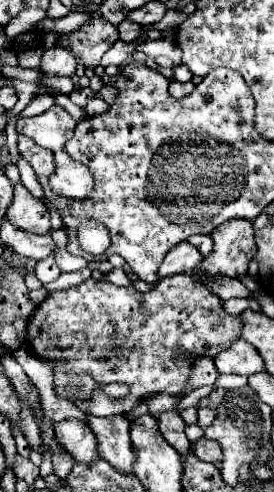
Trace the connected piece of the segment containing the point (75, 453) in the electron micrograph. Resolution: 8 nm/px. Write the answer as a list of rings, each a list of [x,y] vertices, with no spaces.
[[[61,420],[53,422],[55,438],[67,448],[75,462],[91,464],[97,458],[97,444],[91,428],[83,420]]]

